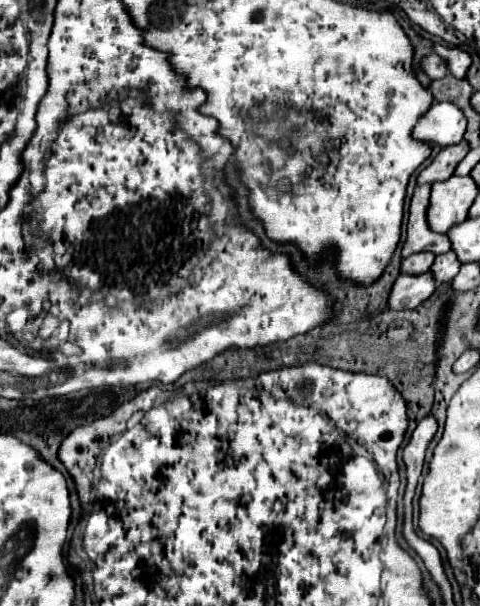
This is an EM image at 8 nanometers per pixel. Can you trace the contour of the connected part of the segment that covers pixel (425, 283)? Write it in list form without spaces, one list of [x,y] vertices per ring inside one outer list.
[[[431,272],[423,274],[401,274],[391,290],[389,296],[389,308],[391,310],[405,310],[405,308],[417,308],[421,302],[429,300],[437,290],[437,282],[433,280]]]

